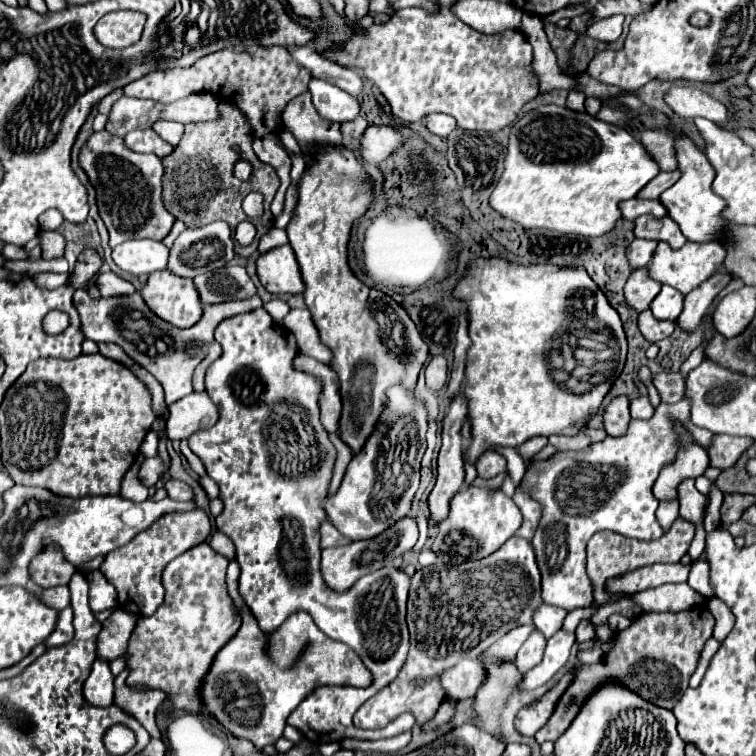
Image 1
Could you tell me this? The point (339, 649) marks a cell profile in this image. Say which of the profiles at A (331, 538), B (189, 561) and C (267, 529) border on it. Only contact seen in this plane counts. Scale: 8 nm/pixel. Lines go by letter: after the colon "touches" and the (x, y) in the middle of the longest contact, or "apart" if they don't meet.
A: apart
B: touches (227, 640)
C: touches (319, 629)

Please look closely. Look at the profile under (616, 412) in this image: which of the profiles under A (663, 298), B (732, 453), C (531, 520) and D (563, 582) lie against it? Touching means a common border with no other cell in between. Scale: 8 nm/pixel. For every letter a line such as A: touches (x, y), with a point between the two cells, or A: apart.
A: apart
B: apart
C: apart
D: touches (624, 433)

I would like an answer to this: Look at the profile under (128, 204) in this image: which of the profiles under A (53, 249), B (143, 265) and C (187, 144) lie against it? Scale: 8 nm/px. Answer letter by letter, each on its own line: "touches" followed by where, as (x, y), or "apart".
A: apart
B: touches (138, 238)
C: touches (162, 191)

